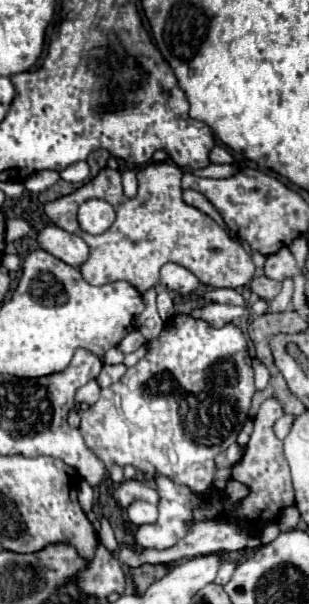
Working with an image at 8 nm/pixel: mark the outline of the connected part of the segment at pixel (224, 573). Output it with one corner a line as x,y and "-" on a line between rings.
225,560
223,564
221,564
221,568
219,568
219,572
217,572
217,578
215,578
215,582
227,582
229,578
231,578
231,574
233,574
233,570
235,570
235,562
233,560

